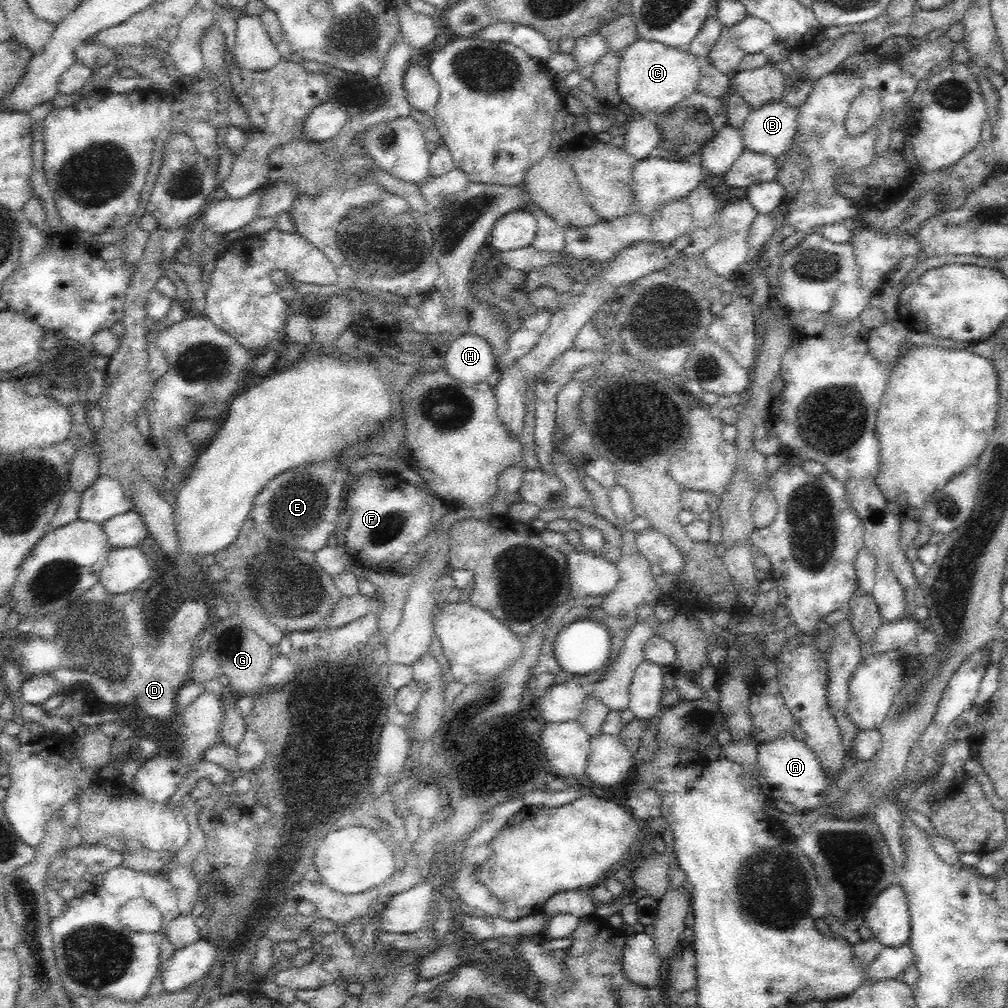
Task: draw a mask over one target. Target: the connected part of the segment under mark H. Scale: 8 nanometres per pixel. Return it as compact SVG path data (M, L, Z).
M462 334L450 343L445 361L448 375L465 383L486 381L498 368L492 346L476 334Z

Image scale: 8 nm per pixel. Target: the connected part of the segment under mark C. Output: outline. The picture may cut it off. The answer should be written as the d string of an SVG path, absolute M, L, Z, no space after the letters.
M636 38L619 52L619 59L617 84L621 99L638 113L668 110L696 92L700 83L699 58L655 40Z

